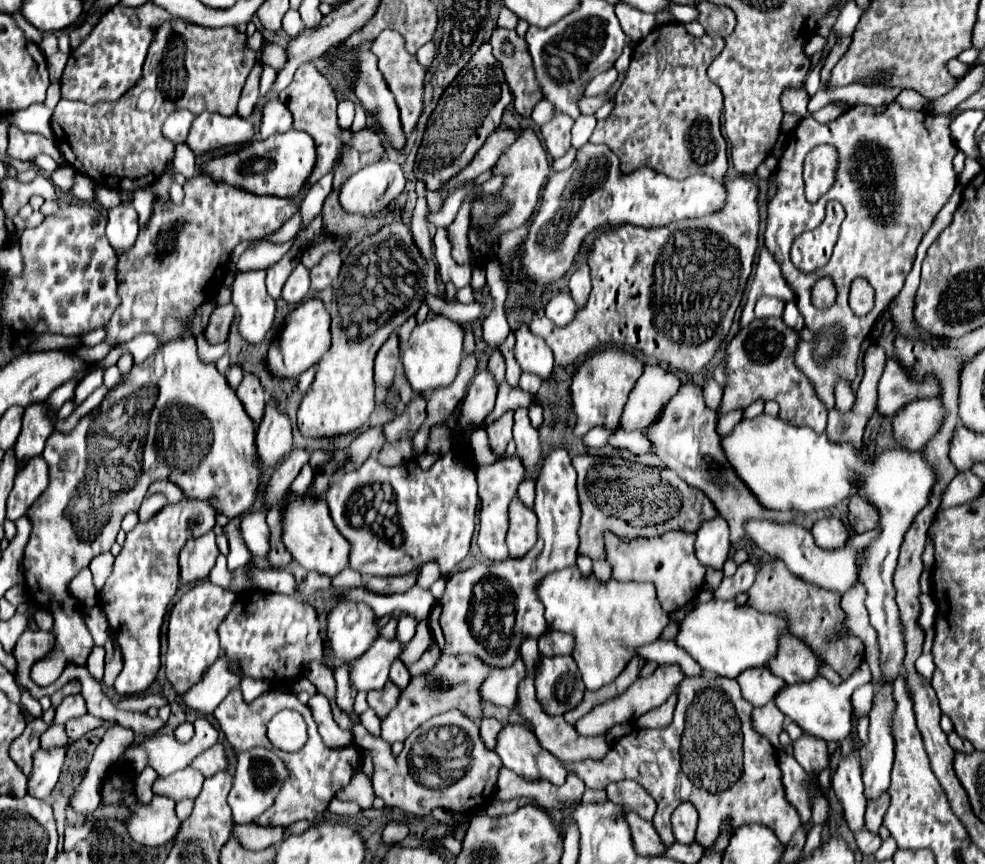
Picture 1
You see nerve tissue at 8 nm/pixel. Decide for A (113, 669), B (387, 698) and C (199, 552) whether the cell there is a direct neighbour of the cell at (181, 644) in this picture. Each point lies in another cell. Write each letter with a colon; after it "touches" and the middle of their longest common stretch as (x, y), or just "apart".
A: apart
B: apart
C: touches (198, 581)

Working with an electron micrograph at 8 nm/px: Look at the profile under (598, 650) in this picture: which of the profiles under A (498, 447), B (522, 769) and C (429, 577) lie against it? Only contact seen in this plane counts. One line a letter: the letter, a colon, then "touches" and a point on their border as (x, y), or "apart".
A: apart
B: apart
C: apart

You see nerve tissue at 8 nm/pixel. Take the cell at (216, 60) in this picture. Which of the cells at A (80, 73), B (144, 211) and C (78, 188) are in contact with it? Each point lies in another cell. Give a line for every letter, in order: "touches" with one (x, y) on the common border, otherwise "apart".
A: touches (133, 85)
B: touches (141, 187)
C: touches (87, 176)

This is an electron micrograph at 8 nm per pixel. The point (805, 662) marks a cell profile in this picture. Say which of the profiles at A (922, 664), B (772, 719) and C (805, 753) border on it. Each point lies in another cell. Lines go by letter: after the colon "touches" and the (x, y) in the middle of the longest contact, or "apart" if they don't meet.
A: apart
B: apart
C: apart

